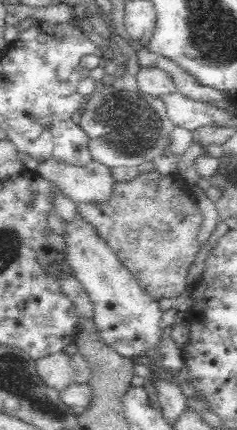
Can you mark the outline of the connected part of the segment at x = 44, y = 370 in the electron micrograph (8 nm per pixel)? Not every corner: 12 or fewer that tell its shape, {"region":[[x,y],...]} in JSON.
{"region":[[69,355],[36,360],[41,380],[59,392],[73,379]]}

